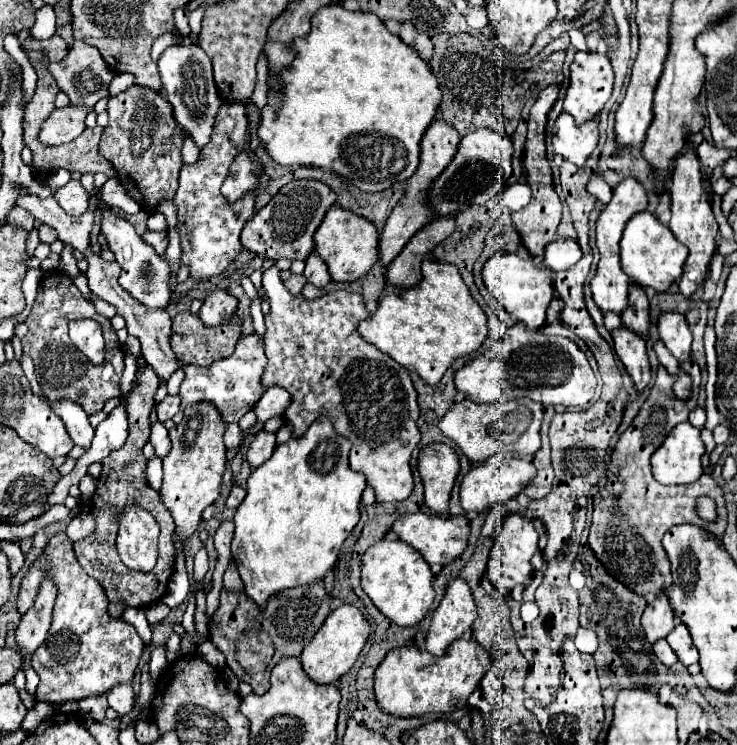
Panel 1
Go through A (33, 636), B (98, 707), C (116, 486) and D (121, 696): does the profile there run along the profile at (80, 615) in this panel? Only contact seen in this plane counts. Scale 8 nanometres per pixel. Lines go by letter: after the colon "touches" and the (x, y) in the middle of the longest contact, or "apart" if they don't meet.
A: touches (51, 611)
B: touches (91, 696)
C: touches (97, 580)
D: touches (117, 685)

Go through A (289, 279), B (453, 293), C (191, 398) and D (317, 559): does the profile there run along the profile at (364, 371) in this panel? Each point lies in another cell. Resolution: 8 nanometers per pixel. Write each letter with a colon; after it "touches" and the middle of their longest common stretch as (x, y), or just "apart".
A: touches (285, 286)
B: touches (377, 347)
C: touches (265, 363)
D: touches (341, 436)

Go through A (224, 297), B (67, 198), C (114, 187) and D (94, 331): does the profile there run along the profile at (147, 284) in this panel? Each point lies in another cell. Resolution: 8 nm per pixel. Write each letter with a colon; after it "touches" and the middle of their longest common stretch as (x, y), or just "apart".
A: apart
B: touches (85, 192)
C: touches (118, 212)
D: apart

